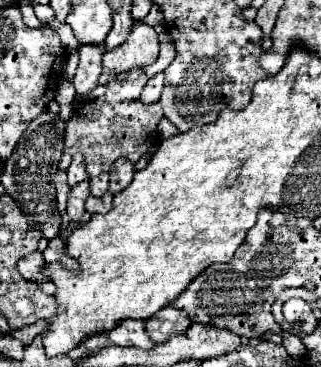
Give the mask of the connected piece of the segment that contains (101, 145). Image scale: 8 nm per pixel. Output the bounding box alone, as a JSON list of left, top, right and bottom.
[64,68,164,178]

